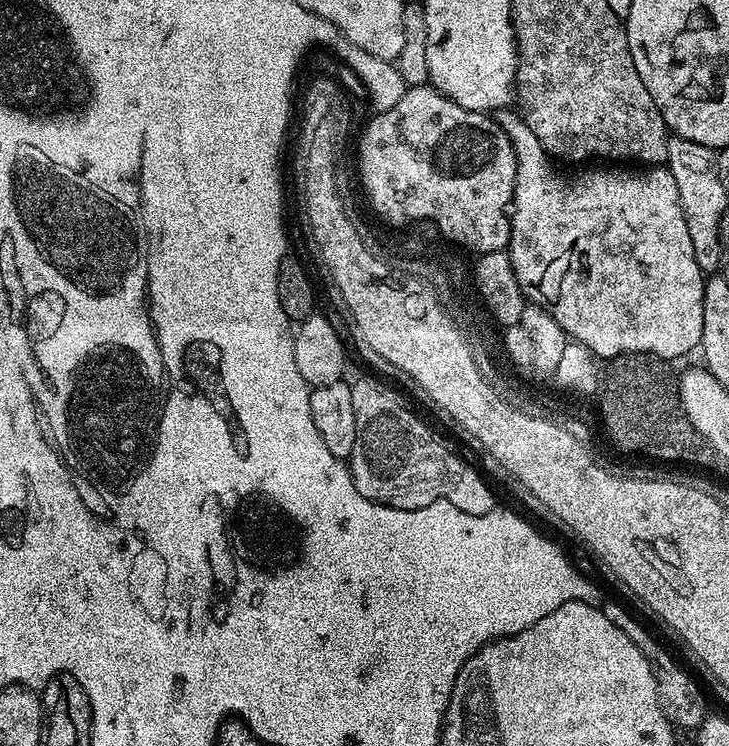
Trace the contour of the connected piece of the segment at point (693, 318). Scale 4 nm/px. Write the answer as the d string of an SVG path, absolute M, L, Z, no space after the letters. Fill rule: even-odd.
M501 110L495 113L494 119L498 122L498 126L502 126L502 130L506 130L506 134L510 138L510 142L514 146L514 156L516 158L516 177L514 178L514 194L512 195L512 207L510 215L512 218L512 237L508 240L506 249L509 258L514 266L514 276L518 278L518 286L522 290L525 301L538 305L539 308L545 308L554 318L554 322L558 322L558 326L562 326L562 330L573 341L576 340L577 345L583 346L587 351L591 352L597 358L607 358L609 356L620 356L623 352L650 352L653 356L660 356L666 361L676 362L679 356L684 356L687 352L695 353L700 346L702 338L702 302L704 301L704 282L706 279L705 272L700 269L698 262L694 258L694 242L690 242L690 229L686 226L686 214L682 214L682 206L678 196L678 185L674 182L674 174L670 174L670 170L666 166L648 166L643 170L632 170L636 172L611 172L608 168L592 168L589 172L580 172L577 176L563 176L554 163L553 157L548 155L548 151L542 146L542 142L538 142L538 134L534 134L534 130L530 130L530 126L526 126L524 117L516 110Z

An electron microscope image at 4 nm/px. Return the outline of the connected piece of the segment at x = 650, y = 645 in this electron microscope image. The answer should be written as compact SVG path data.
M612 600L608 605L605 603L602 610L606 614L606 618L610 618L610 622L614 622L614 626L618 626L626 634L630 634L633 642L644 651L646 658L652 667L652 673L656 679L656 689L658 690L658 706L662 706L662 714L666 714L666 718L677 729L689 728L695 730L699 728L700 723L704 721L704 717L709 715L710 708L704 701L704 692L696 685L696 680L688 672L683 672L676 665L676 660L619 604L618 601Z

